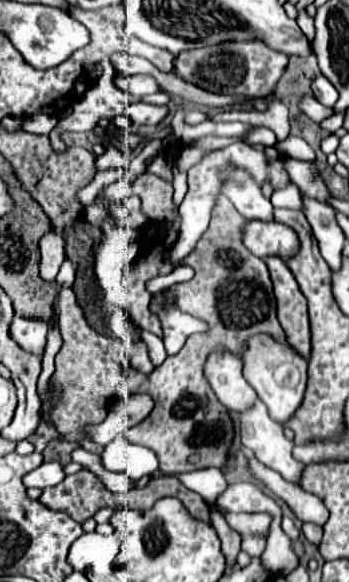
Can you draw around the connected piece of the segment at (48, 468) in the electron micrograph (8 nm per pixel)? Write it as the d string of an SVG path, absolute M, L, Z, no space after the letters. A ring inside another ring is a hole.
M42 463L42 467L30 471L24 479L26 487L38 487L38 489L46 489L46 487L54 487L58 485L62 479L66 477L64 473L64 465L62 463Z

